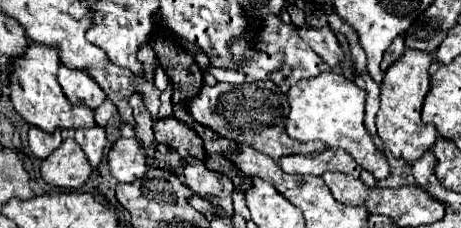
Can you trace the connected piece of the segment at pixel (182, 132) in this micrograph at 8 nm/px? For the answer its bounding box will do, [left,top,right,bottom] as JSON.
[154,118,204,160]

